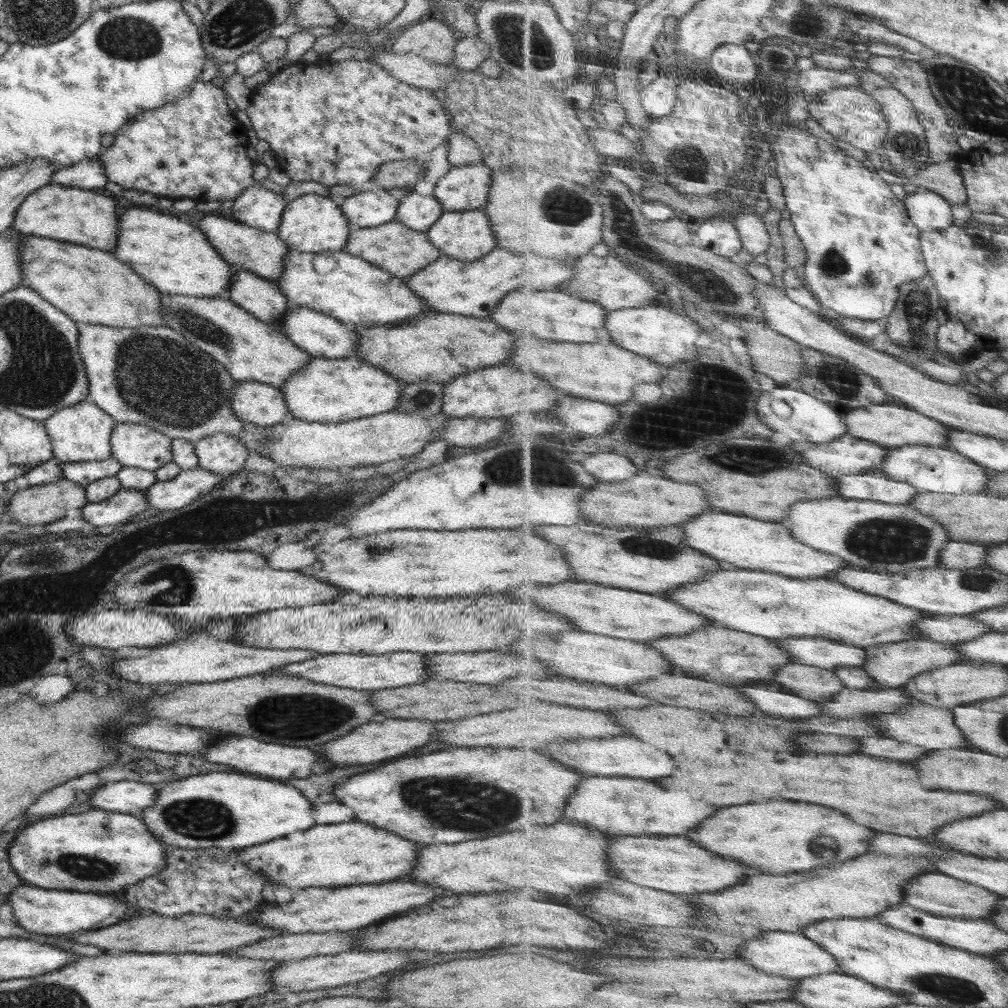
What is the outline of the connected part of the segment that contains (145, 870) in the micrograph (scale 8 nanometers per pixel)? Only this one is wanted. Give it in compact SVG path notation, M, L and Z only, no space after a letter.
M92 810L86 814L60 816L50 820L40 820L28 826L8 852L10 866L21 880L34 887L48 890L80 891L85 893L107 894L158 874L164 870L168 855L164 853L166 845L148 831L140 817L108 810Z

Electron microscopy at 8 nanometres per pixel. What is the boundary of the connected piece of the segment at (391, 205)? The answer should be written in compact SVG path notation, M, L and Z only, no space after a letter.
M384 188L356 191L340 206L351 227L365 229L386 224L395 219L399 201Z

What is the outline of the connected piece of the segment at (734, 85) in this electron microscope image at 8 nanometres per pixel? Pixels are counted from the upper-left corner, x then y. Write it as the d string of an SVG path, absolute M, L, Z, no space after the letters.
M725 45L710 60L709 68L715 70L728 89L738 90L756 82L758 62L744 45Z

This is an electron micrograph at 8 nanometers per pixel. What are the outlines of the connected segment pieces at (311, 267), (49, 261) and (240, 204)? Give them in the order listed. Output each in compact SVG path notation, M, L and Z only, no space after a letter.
M291 250L284 258L284 272L277 284L292 307L308 307L350 326L390 326L433 311L401 278L345 251L302 253Z
M34 235L24 236L25 248L21 251L22 286L34 289L45 301L56 305L74 322L100 324L116 328L136 328L138 326L164 326L164 315L160 313L161 292L152 283L140 277L136 271L126 266L110 252L92 249L76 243L44 238Z
M255 185L236 196L229 217L252 228L276 233L286 205L282 194Z

